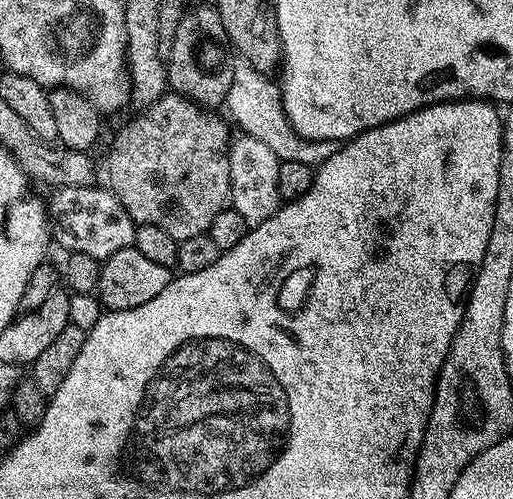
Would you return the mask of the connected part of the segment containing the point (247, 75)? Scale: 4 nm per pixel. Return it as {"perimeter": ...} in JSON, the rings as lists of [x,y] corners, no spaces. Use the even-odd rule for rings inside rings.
{"perimeter":[[[233,63],[232,82],[229,83],[228,94],[224,101],[225,108],[228,108],[233,120],[245,135],[262,142],[268,150],[276,154],[280,162],[303,162],[304,165],[318,167],[337,151],[337,141],[306,140],[295,134],[282,106],[281,87],[275,81],[272,83],[269,80],[265,73],[257,71],[251,64]]]}

